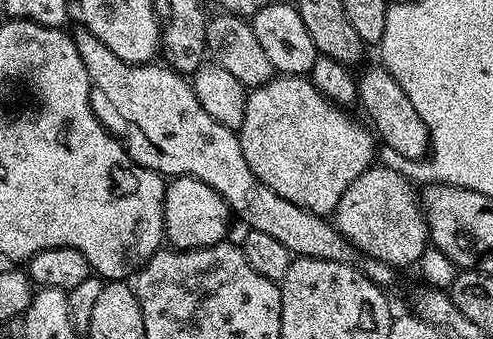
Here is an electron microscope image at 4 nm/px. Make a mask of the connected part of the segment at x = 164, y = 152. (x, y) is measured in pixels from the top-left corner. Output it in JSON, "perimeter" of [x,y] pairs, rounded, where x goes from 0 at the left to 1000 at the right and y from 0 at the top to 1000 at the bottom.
{"perimeter":[[[170,77],[148,97],[148,112],[178,206],[187,324],[199,357],[252,428],[268,472],[331,525],[389,519],[430,549],[454,584],[469,628],[501,661],[505,681],[527,678],[564,705],[598,758],[631,755],[720,782],[757,838],[789,853],[803,814],[795,782],[736,755],[663,640],[617,619],[584,596],[584,584],[568,584],[560,560],[535,549],[535,537],[511,513],[511,490],[503,490],[503,466],[495,466],[483,416],[483,389],[422,348],[414,313],[406,313],[406,289],[398,289],[391,245],[371,215],[329,183],[252,183]]]}

